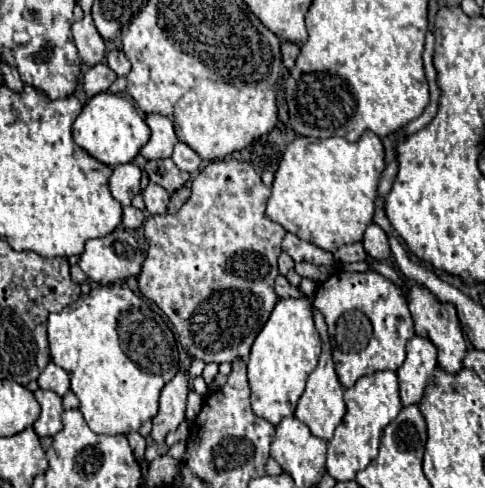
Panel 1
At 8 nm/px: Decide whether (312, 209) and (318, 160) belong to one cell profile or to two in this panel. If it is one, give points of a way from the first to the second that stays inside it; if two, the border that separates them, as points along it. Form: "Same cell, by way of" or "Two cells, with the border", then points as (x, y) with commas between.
Same cell, by way of (325, 202), (327, 178)

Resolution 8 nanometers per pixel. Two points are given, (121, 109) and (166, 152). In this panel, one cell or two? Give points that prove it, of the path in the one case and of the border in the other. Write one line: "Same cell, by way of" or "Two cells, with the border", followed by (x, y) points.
Two cells, with the border (139, 156), (140, 150), (148, 143), (148, 140), (150, 140), (151, 134), (150, 127), (148, 126), (148, 124), (146, 124), (145, 121), (145, 115)

